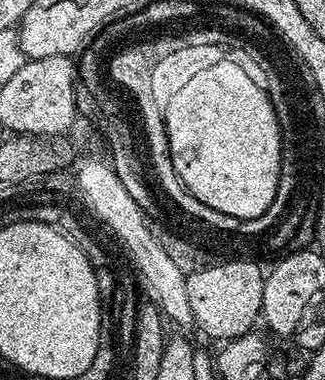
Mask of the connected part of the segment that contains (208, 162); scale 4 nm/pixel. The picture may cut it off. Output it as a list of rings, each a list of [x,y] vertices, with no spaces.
[[[215,70],[211,72],[211,78],[207,80],[192,80],[185,84],[182,89],[183,96],[173,101],[169,107],[169,117],[166,120],[166,130],[170,140],[171,160],[174,162],[175,170],[179,178],[182,179],[183,186],[187,188],[206,206],[211,206],[212,210],[219,210],[222,214],[229,214],[233,218],[241,220],[258,219],[264,211],[271,206],[276,196],[277,183],[280,180],[280,163],[279,163],[279,133],[278,123],[275,110],[270,107],[269,97],[259,98],[256,90],[251,90],[250,84],[241,84],[241,72],[239,70]]]

